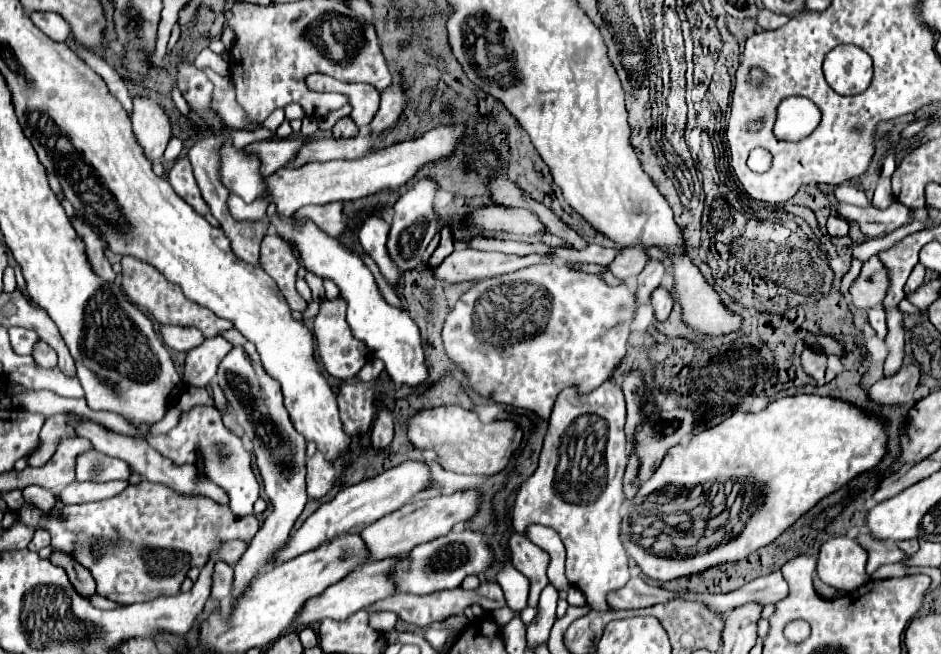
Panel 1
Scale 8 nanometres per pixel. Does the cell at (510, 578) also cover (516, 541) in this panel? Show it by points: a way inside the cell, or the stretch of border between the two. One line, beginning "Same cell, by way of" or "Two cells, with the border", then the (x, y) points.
Two cells, with the border (510, 561), (512, 565), (519, 572), (521, 572), (521, 574), (524, 574), (529, 579), (530, 592), (528, 597), (528, 605)

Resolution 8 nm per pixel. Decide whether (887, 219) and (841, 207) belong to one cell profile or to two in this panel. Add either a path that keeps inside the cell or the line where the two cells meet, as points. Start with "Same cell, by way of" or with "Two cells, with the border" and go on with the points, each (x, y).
Same cell, by way of (864, 215)

